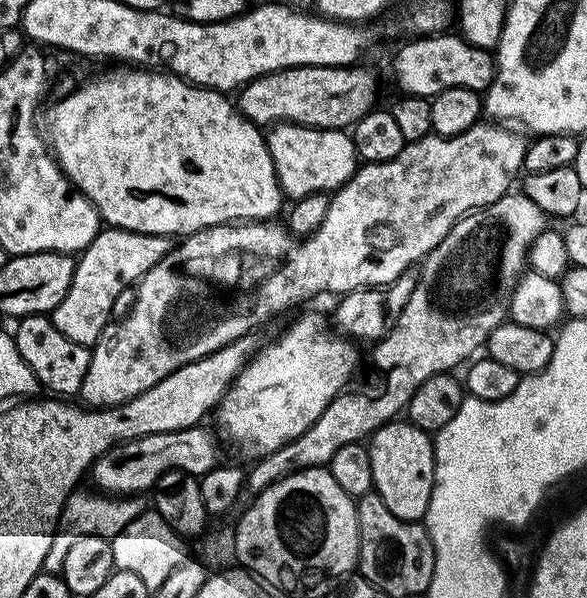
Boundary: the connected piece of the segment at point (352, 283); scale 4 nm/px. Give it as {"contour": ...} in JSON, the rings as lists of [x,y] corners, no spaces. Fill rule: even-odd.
{"contour":[[[479,122],[455,136],[431,134],[419,140],[411,140],[408,146],[400,150],[390,161],[380,161],[379,164],[363,163],[353,178],[343,188],[337,189],[330,196],[328,214],[324,218],[324,222],[320,222],[318,229],[305,238],[295,238],[289,227],[282,225],[281,228],[278,222],[217,224],[211,228],[190,233],[181,242],[175,243],[169,254],[160,262],[156,262],[156,266],[152,266],[152,270],[144,273],[136,285],[138,293],[134,296],[134,305],[131,306],[130,313],[119,324],[117,322],[107,324],[104,331],[98,335],[98,340],[93,344],[90,353],[88,374],[84,374],[80,393],[81,403],[91,408],[116,408],[118,405],[136,398],[144,390],[156,386],[156,382],[168,378],[168,374],[172,374],[180,366],[190,364],[194,360],[203,360],[208,354],[228,346],[236,338],[251,335],[257,324],[272,319],[277,312],[282,312],[285,308],[300,303],[301,300],[310,300],[313,296],[320,295],[321,292],[345,294],[354,292],[357,288],[376,288],[392,283],[396,278],[400,278],[400,274],[408,270],[409,267],[425,260],[426,255],[446,237],[448,230],[452,230],[452,226],[457,220],[462,220],[480,208],[488,207],[492,202],[496,202],[501,196],[507,195],[511,191],[510,183],[513,182],[514,175],[523,171],[522,163],[524,162],[527,143],[527,137],[521,131],[510,126],[503,126],[498,122]]]}

